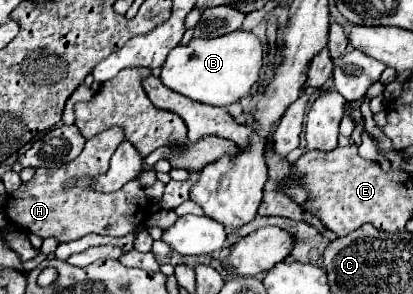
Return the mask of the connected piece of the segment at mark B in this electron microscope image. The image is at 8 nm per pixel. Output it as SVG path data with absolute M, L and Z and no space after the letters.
M230 32L230 36L218 36L218 38L192 38L188 44L178 44L176 48L172 48L172 52L168 54L162 72L160 72L160 80L164 86L168 86L170 90L188 96L192 100L210 104L210 106L230 106L234 102L238 102L242 96L246 96L252 88L252 84L258 80L258 72L262 68L262 44L260 40L252 34L252 32Z

